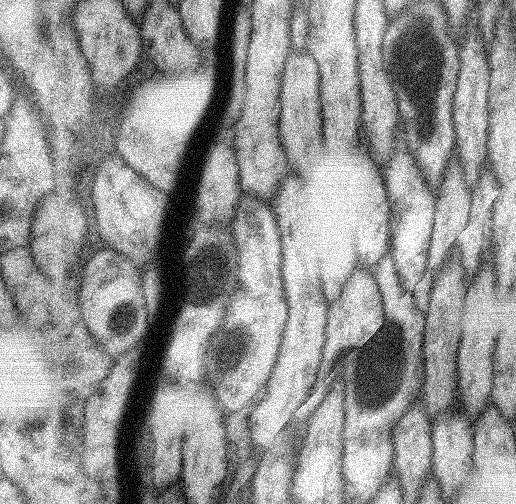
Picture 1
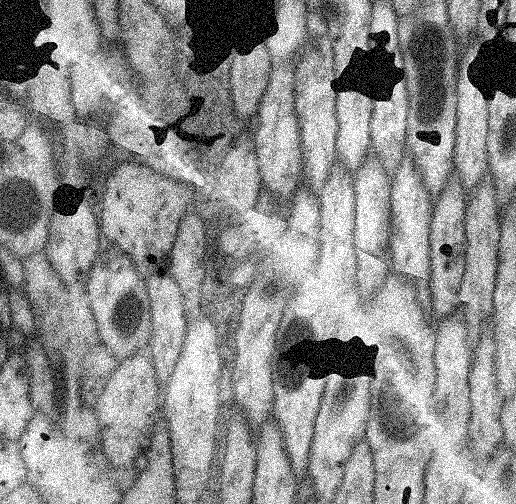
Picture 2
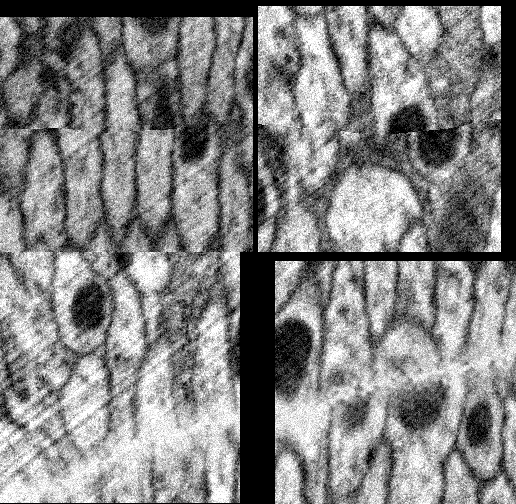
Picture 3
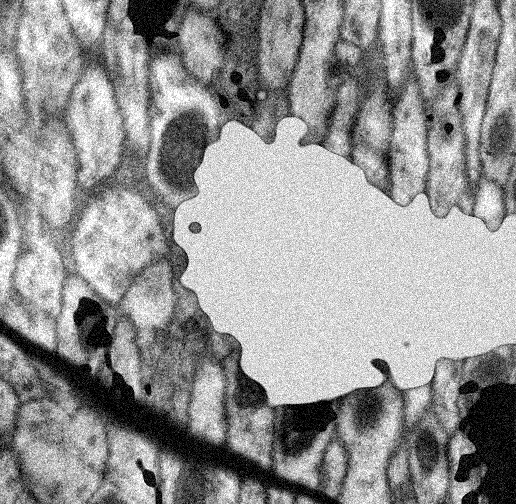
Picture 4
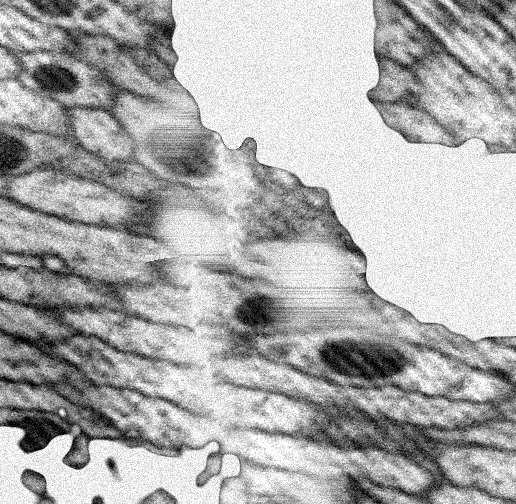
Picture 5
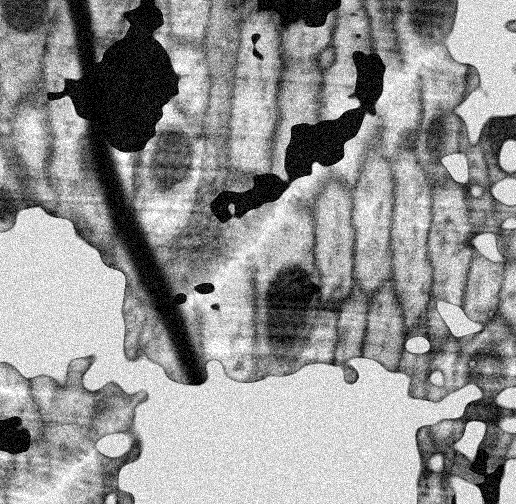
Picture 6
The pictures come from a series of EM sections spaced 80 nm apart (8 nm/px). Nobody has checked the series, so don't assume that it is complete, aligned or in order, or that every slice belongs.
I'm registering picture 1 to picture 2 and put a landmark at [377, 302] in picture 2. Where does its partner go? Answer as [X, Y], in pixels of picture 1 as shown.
[345, 314]

